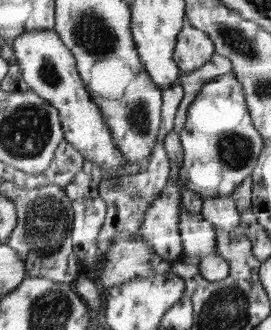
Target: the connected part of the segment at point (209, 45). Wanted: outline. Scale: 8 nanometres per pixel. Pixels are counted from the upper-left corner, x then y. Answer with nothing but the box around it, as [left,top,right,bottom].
[174,20,215,73]

